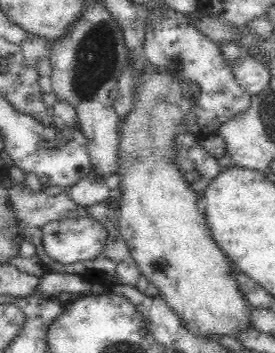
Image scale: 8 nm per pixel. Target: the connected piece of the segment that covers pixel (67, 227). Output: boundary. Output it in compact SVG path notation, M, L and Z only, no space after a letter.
M88 216L65 218L42 228L42 245L46 254L62 263L92 260L100 256L107 242L107 229Z

